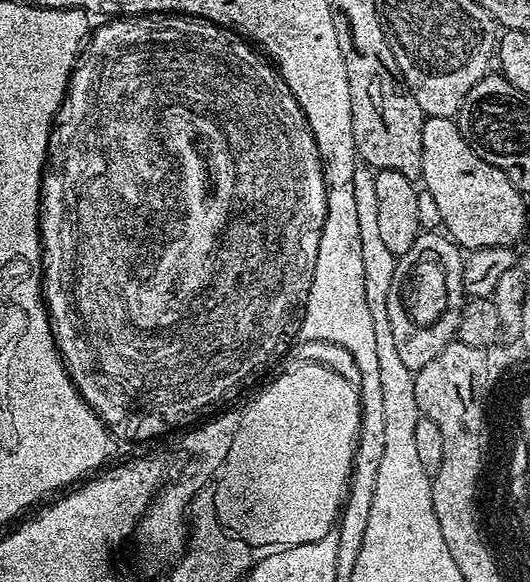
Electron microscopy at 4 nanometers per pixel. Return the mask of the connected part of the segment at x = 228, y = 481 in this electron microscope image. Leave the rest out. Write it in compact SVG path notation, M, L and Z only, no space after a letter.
M301 362L301 367L280 375L248 408L244 415L239 416L234 433L234 441L230 445L230 453L226 453L223 465L218 469L220 480L216 483L216 492L210 495L216 520L224 526L230 535L237 535L242 541L246 541L253 549L283 549L297 547L298 545L310 545L322 541L322 537L333 534L340 518L340 512L344 500L348 498L348 480L352 478L352 458L356 455L356 444L360 438L360 392L357 384L346 381L338 373L326 369L321 363Z

